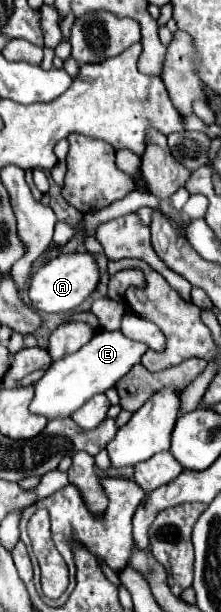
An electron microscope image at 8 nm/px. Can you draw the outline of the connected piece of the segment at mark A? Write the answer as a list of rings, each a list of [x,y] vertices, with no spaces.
[[[72,252],[72,254],[60,254],[46,262],[30,282],[30,300],[34,308],[42,312],[72,312],[76,306],[80,306],[98,286],[100,274],[98,264],[90,252]]]

